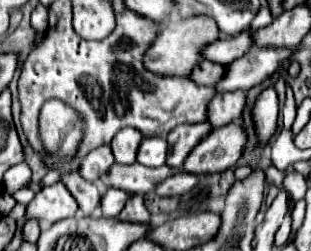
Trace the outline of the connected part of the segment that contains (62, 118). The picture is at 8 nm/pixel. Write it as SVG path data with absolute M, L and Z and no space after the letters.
M50 99L42 105L40 109L40 119L38 119L38 135L40 135L40 141L44 145L44 155L42 155L42 163L48 167L48 169L54 169L54 171L60 171L62 175L62 183L66 185L66 189L74 195L78 207L84 211L84 215L92 215L98 207L98 201L100 201L100 191L96 187L96 183L92 181L86 181L78 169L80 169L80 161L76 159L76 153L80 149L80 141L84 137L84 119L82 115L66 105L64 101L60 99Z

